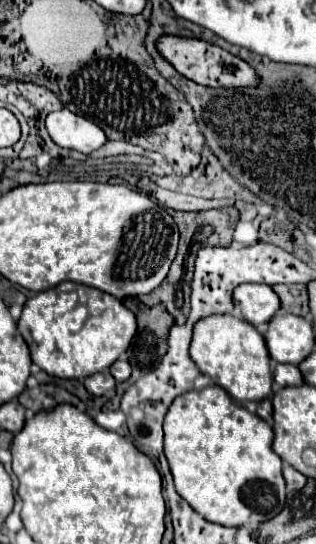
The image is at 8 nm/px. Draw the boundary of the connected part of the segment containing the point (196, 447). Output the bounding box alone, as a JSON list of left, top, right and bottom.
[164,386,286,526]

